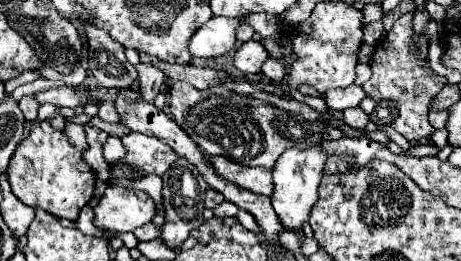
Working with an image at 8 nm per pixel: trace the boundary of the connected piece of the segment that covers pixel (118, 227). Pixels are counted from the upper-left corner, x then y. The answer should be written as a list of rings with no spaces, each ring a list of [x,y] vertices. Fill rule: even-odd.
[[[108,185],[94,213],[96,227],[114,233],[126,233],[150,223],[156,215],[156,203],[144,191]]]

